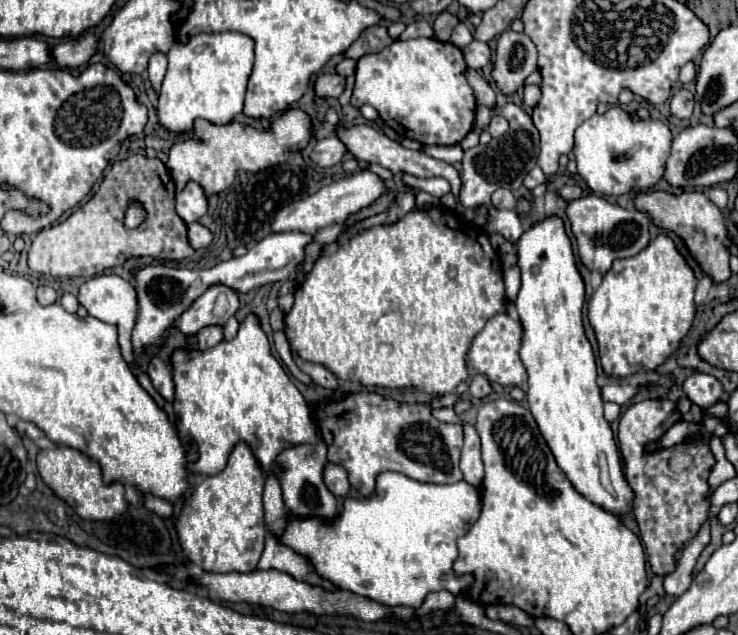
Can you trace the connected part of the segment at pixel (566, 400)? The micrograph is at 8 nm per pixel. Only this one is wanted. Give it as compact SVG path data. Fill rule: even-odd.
M542 219L520 237L516 249L522 287L514 307L524 327L520 359L528 371L526 397L530 411L572 487L608 513L630 515L636 495L622 471L614 433L602 413L600 387L596 385L596 361L582 327L584 283L576 269L562 219ZM600 455L606 459L614 493L606 491L600 483Z

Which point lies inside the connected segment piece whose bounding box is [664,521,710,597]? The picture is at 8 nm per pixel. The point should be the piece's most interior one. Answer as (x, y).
(675, 584)

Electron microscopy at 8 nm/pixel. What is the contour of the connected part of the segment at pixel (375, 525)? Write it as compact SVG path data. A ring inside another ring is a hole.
M386 471L378 475L376 493L370 499L346 497L344 509L330 523L290 519L280 541L306 555L318 575L330 579L340 589L390 607L420 607L430 591L446 587L460 595L472 583L472 577L456 579L452 563L458 557L456 539L468 531L478 515L478 491L466 481L434 485ZM444 573L446 581L442 579Z

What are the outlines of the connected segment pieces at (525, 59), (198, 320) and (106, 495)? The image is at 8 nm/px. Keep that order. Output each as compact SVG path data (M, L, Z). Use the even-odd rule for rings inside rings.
M504 31L498 37L492 77L502 93L514 93L536 71L536 45L524 33Z
M214 285L200 299L196 299L192 303L192 307L180 317L178 329L180 329L182 335L192 337L192 335L196 335L200 329L204 329L208 325L220 325L220 327L224 327L226 321L236 313L236 309L238 309L238 295L232 293L232 289L228 289L224 285ZM218 293L224 293L228 297L228 301L230 301L230 307L228 307L228 311L226 311L224 317L214 317L212 315L214 299L216 299Z
M56 447L52 451L40 451L38 455L38 471L46 485L66 503L74 507L74 511L82 519L90 521L112 521L128 511L128 501L124 499L124 485L120 481L114 481L110 485L102 479L102 469L98 461L90 459L88 455L80 453L72 447Z

